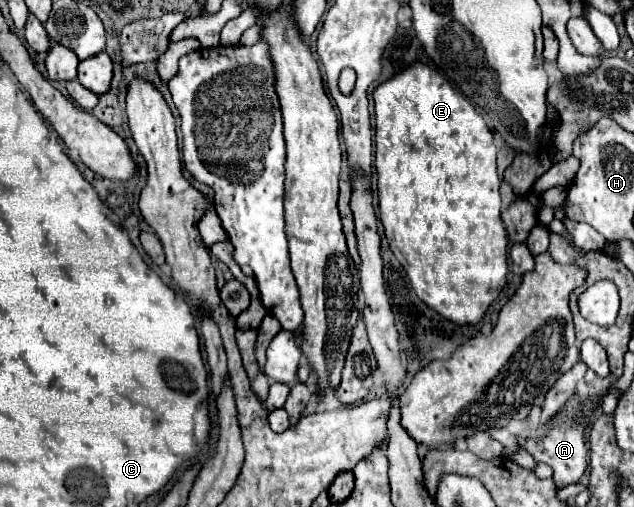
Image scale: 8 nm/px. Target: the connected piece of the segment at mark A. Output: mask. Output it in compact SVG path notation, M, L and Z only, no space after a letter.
M581 415L577 417L581 423L573 423L573 425L557 425L547 437L543 439L529 439L525 441L525 449L541 463L547 463L553 469L553 479L555 483L559 483L559 489L573 485L579 481L579 477L585 473L587 469L587 447L585 447L585 439L583 439L583 431L585 431L585 423L581 419Z

